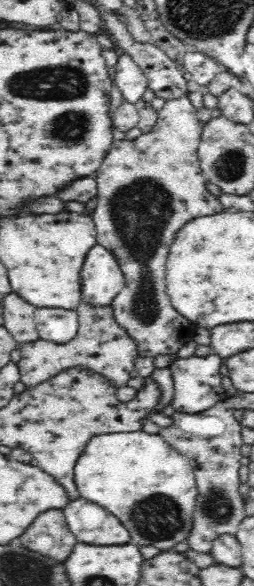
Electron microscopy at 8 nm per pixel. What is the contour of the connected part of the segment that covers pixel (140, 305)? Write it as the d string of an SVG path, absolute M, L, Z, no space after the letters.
M188 91L179 97L166 99L163 108L157 113L157 123L151 127L151 131L141 134L135 140L115 140L95 173L97 206L92 211L91 218L95 224L96 241L107 246L115 254L124 273L125 285L115 294L111 303L117 322L127 328L137 340L139 356L143 357L153 358L159 354L175 357L178 349L193 339L196 326L191 325L191 321L187 321L171 307L169 297L165 293L165 259L177 231L187 221L226 210L217 198L207 191L207 180L198 166L198 143L203 125L197 119L197 110L189 100Z

